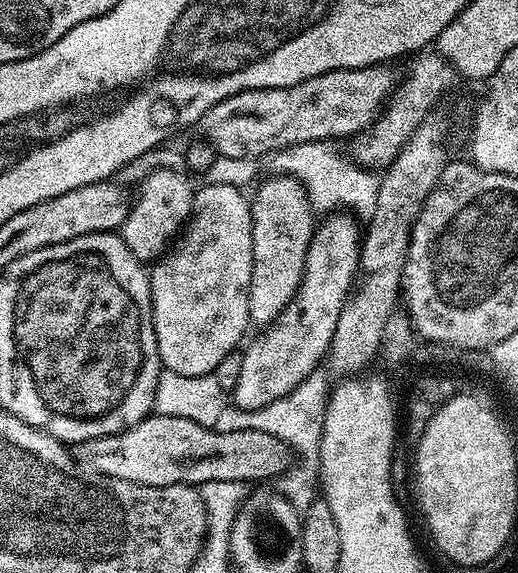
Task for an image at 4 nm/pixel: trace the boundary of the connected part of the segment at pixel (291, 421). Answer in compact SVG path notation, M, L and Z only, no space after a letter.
M316 369L302 380L300 389L292 390L286 397L279 398L263 406L258 415L246 422L236 420L231 422L234 430L257 430L258 432L270 432L270 436L278 436L284 439L299 455L304 454L304 467L301 470L291 471L292 479L282 487L283 493L289 502L293 504L304 504L309 501L308 494L304 491L304 482L308 486L315 487L318 482L318 471L320 469L320 441L324 431L324 413L328 407L328 382L329 375L323 369Z

